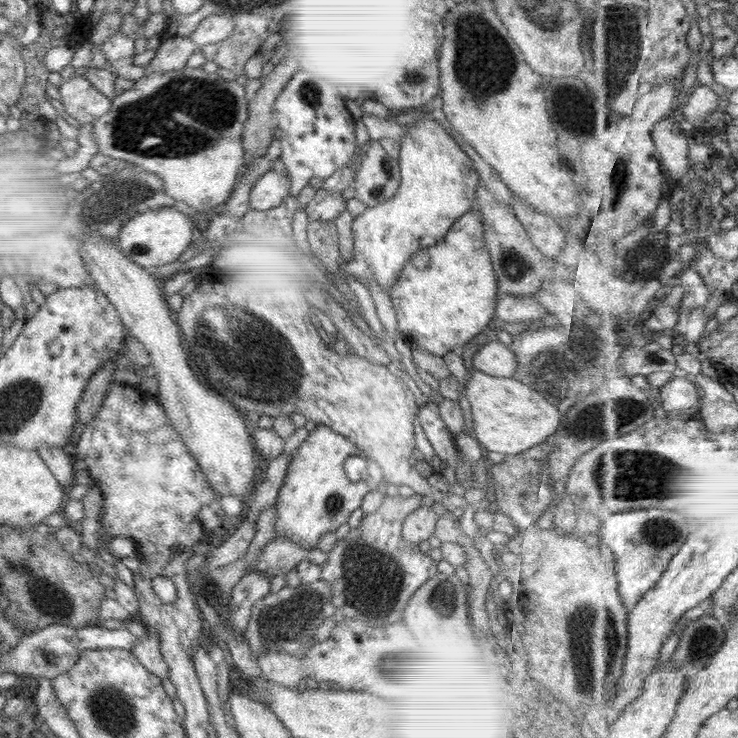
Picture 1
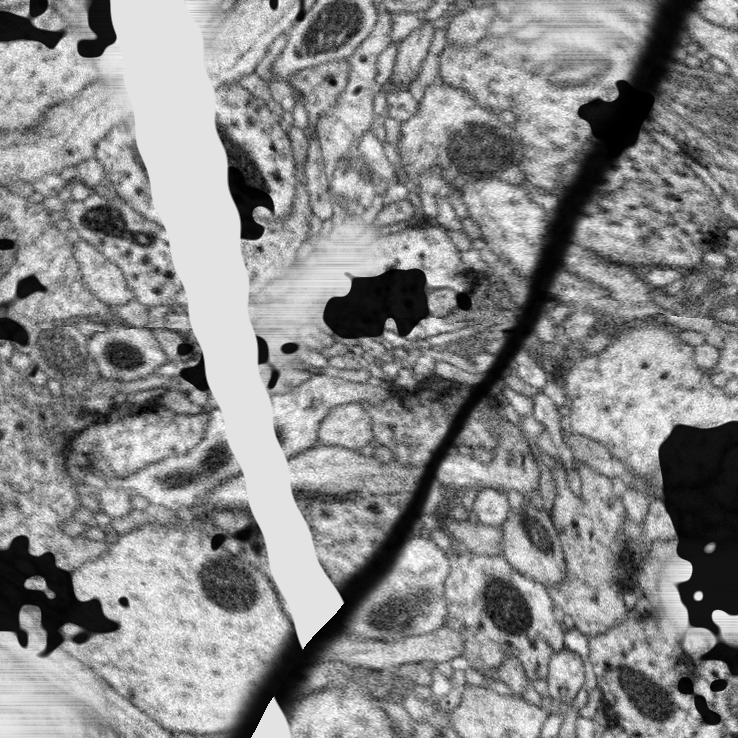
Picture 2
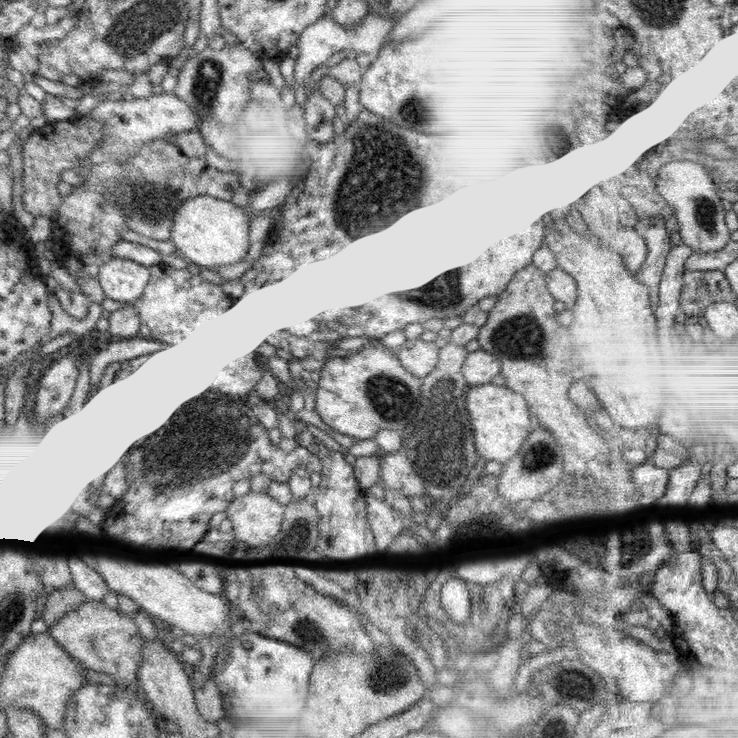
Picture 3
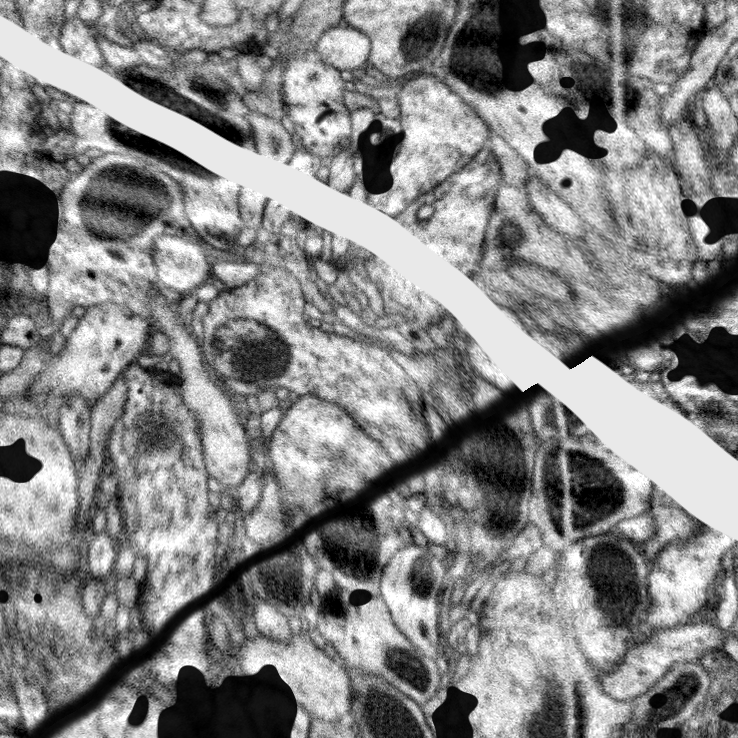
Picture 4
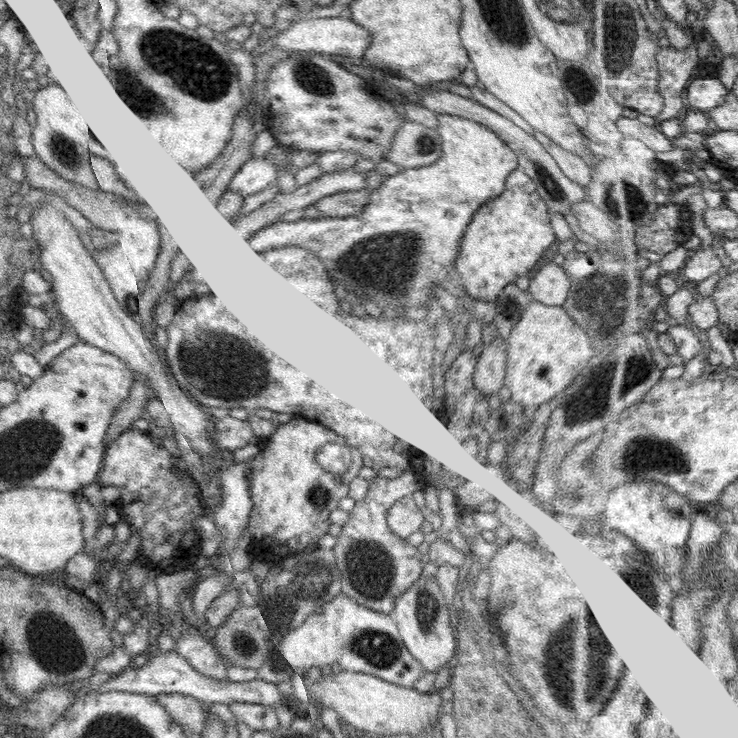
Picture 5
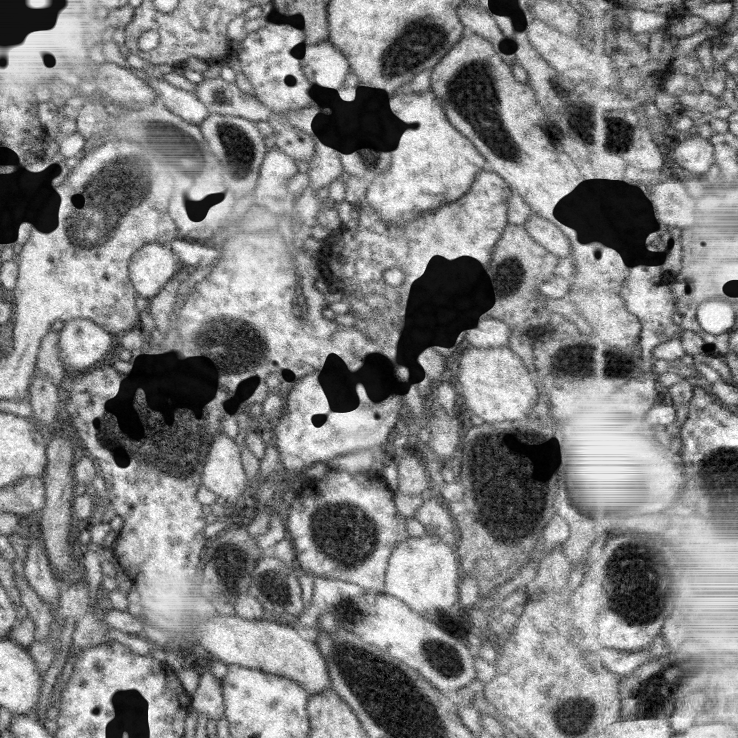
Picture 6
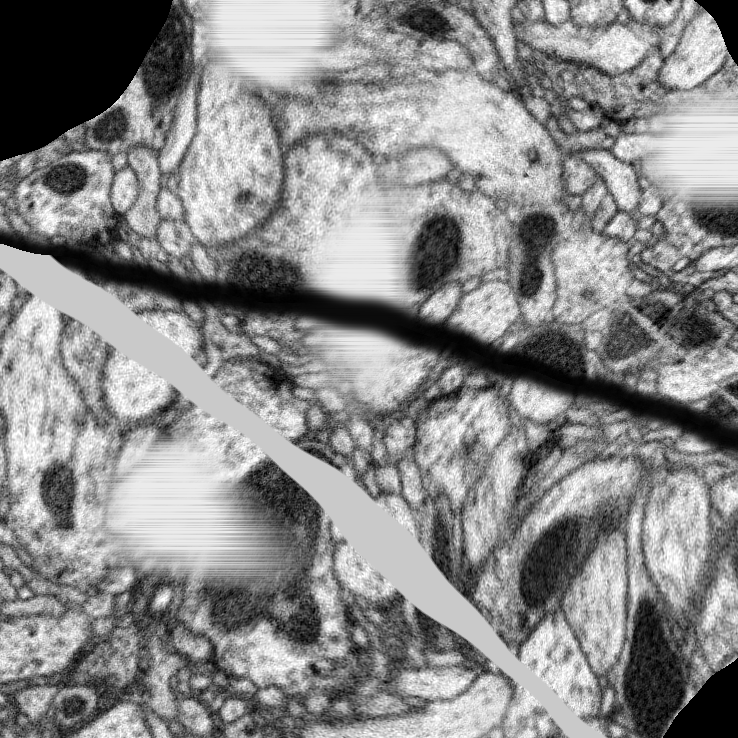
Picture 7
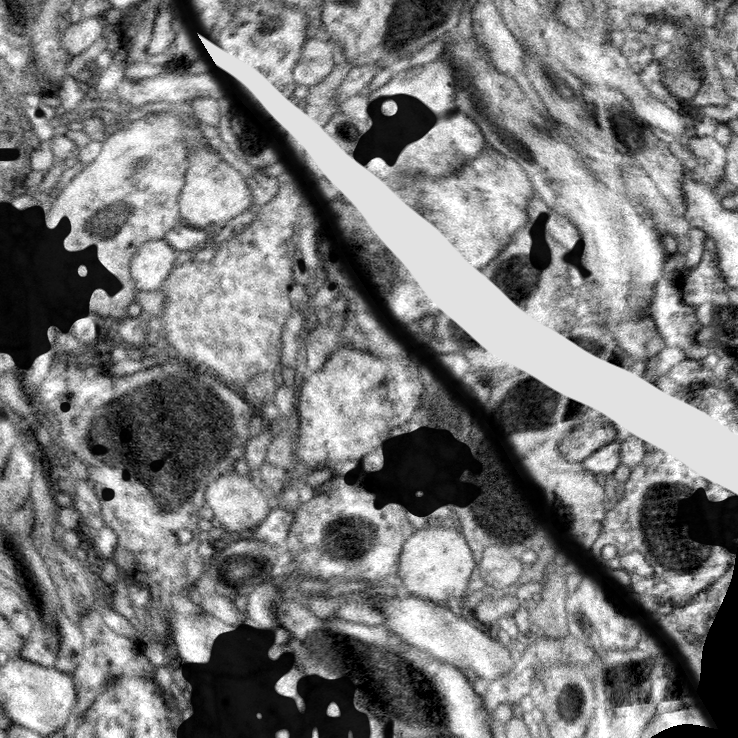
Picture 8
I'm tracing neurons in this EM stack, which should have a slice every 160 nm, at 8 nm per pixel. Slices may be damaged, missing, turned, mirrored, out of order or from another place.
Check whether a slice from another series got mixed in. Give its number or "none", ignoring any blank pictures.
2

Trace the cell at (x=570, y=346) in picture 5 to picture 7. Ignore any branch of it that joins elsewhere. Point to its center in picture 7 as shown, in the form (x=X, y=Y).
(x=489, y=312)

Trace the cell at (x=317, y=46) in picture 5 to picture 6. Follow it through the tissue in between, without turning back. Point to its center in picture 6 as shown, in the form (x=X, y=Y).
(x=321, y=63)

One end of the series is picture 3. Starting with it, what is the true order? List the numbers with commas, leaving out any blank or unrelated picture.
3, 7, 8, 6, 4, 1, 5

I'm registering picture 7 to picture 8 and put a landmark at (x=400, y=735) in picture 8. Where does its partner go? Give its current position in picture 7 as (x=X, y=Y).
(x=634, y=551)

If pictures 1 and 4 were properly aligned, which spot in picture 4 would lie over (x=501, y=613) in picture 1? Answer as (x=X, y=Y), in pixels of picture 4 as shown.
(x=472, y=614)

